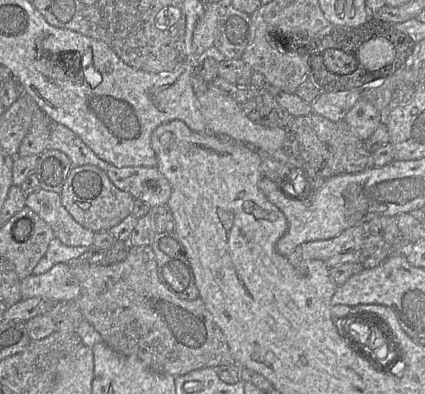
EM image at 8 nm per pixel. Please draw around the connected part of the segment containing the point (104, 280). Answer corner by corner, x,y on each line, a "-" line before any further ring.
133,246
125,260
112,265
72,264
81,291
76,305
112,350
137,357
152,370
184,375
193,370
236,364
226,338
204,302
181,299
160,281
152,246

